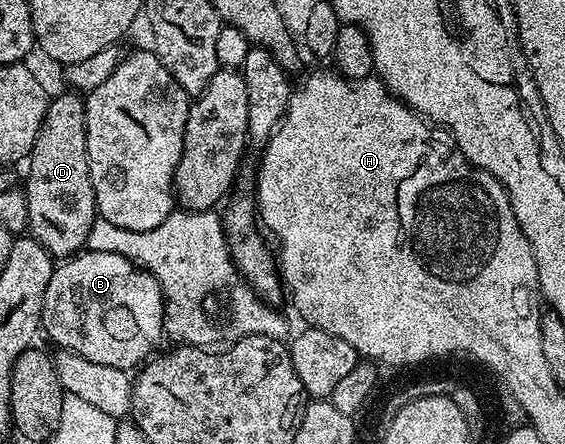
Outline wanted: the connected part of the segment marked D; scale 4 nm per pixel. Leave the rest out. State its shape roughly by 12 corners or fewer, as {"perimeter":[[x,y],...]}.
{"perimeter":[[84,98],[49,101],[26,159],[27,233],[56,260],[98,217]]}

